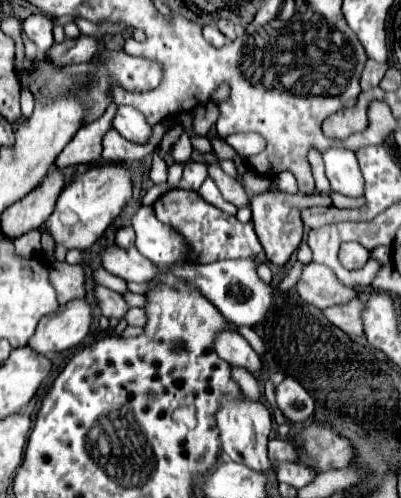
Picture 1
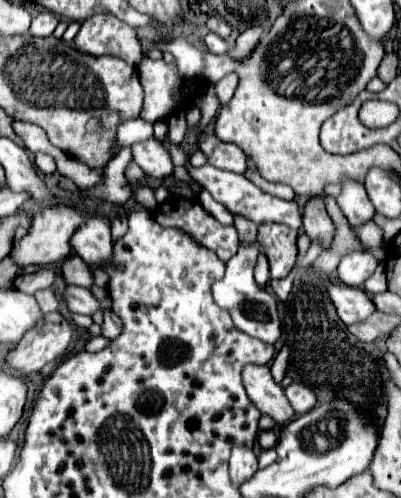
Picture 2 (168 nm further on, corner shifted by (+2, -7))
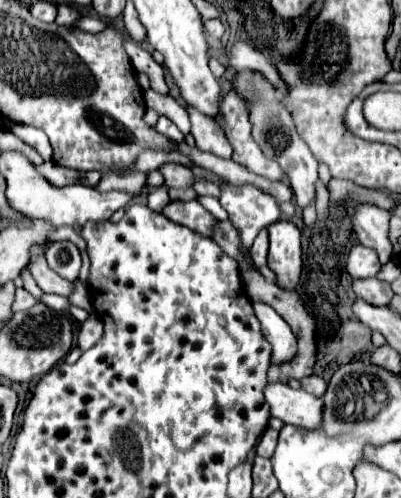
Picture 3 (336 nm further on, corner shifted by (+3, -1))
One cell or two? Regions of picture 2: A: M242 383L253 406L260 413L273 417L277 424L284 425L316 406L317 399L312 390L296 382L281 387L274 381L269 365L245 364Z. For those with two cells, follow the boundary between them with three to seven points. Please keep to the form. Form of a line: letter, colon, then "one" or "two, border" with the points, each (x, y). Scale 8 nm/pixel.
A: two, border (284, 388), (284, 396), (295, 415)

